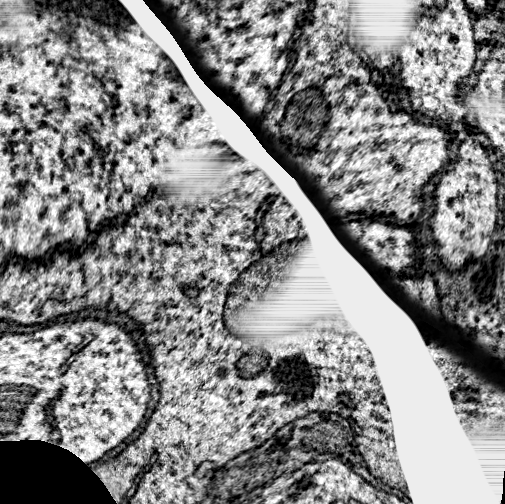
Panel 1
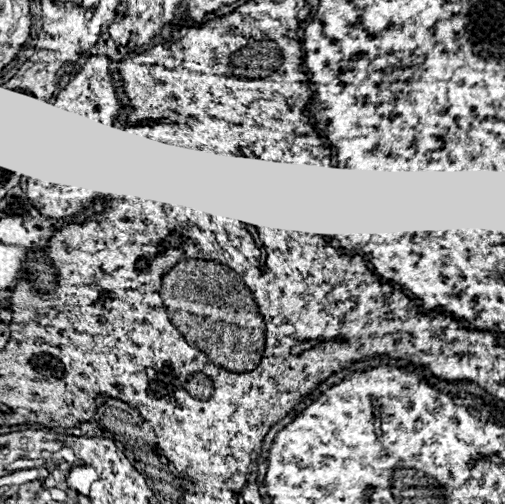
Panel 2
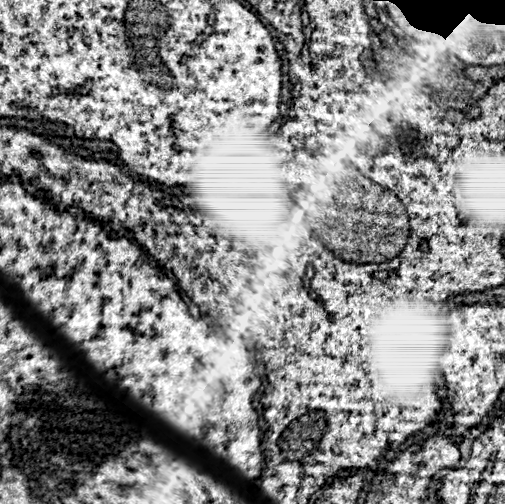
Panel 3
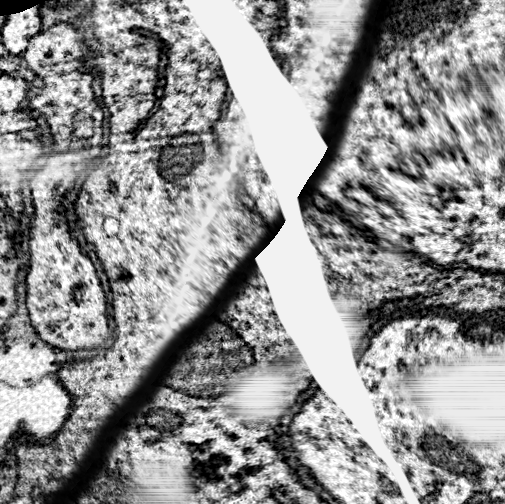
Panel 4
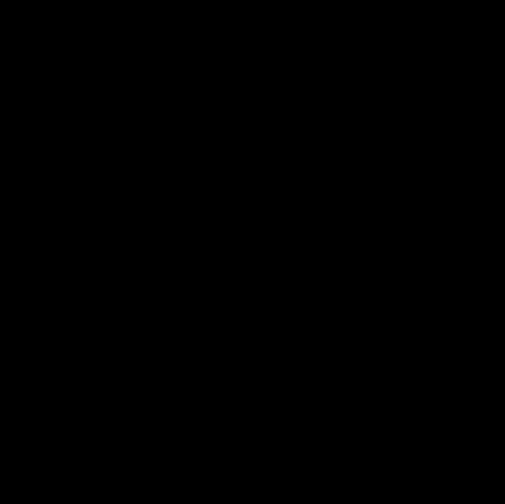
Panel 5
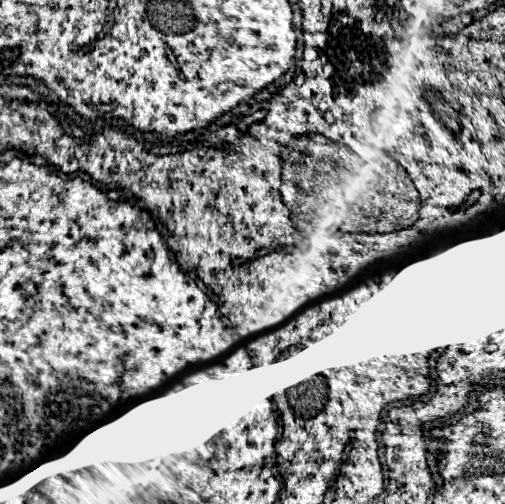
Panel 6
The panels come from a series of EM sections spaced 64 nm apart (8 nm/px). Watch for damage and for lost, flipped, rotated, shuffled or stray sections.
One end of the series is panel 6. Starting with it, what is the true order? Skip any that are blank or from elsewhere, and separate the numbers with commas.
6, 4, 3, 2, 1

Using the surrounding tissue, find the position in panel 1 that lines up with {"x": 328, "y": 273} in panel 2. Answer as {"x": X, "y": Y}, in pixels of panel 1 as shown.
{"x": 183, "y": 212}

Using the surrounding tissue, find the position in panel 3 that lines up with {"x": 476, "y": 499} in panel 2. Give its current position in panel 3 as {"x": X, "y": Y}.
{"x": 79, "y": 43}

